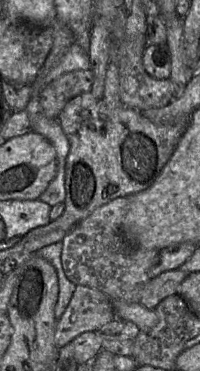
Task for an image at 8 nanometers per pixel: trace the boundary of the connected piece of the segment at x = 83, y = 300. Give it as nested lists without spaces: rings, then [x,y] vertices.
[[[76,285],[67,308],[56,321],[55,345],[61,348],[85,332],[100,332],[115,318],[112,302],[107,295],[96,289]]]

